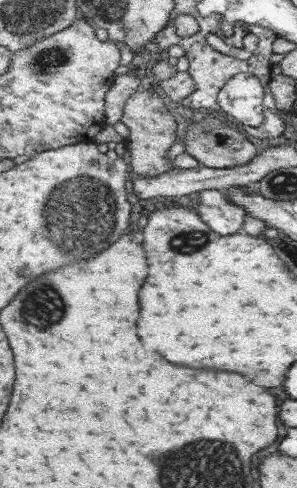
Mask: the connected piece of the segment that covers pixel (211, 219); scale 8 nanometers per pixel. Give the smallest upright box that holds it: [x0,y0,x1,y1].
[197,189,245,235]

